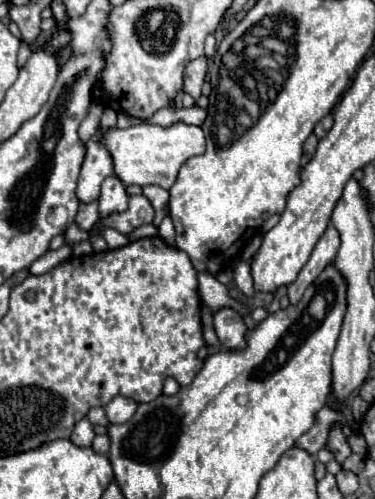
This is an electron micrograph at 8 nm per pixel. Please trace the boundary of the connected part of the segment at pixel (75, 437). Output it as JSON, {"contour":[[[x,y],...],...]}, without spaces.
{"contour":[[[81,419],[81,421],[75,425],[75,429],[73,429],[73,433],[71,433],[69,439],[71,439],[71,443],[77,445],[77,447],[91,447],[93,437],[95,437],[95,433],[93,433],[93,425],[89,423],[89,419]]]}

